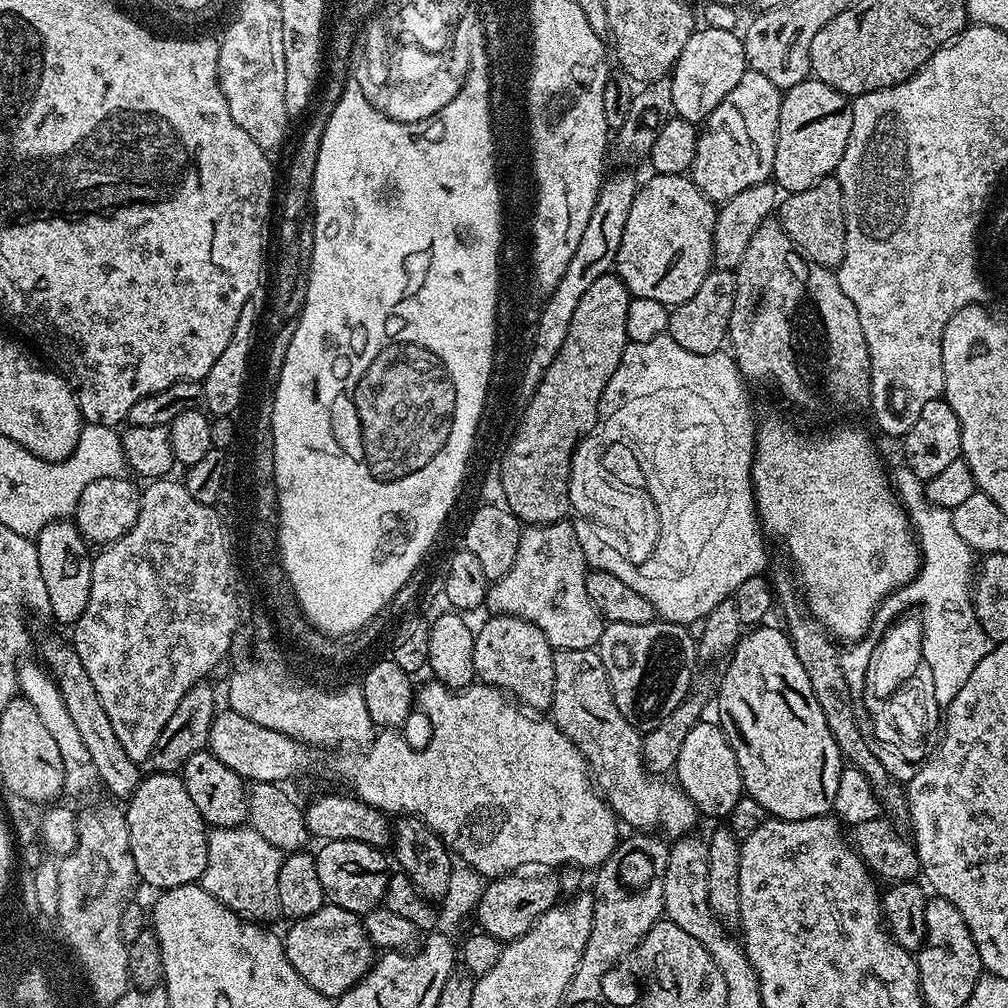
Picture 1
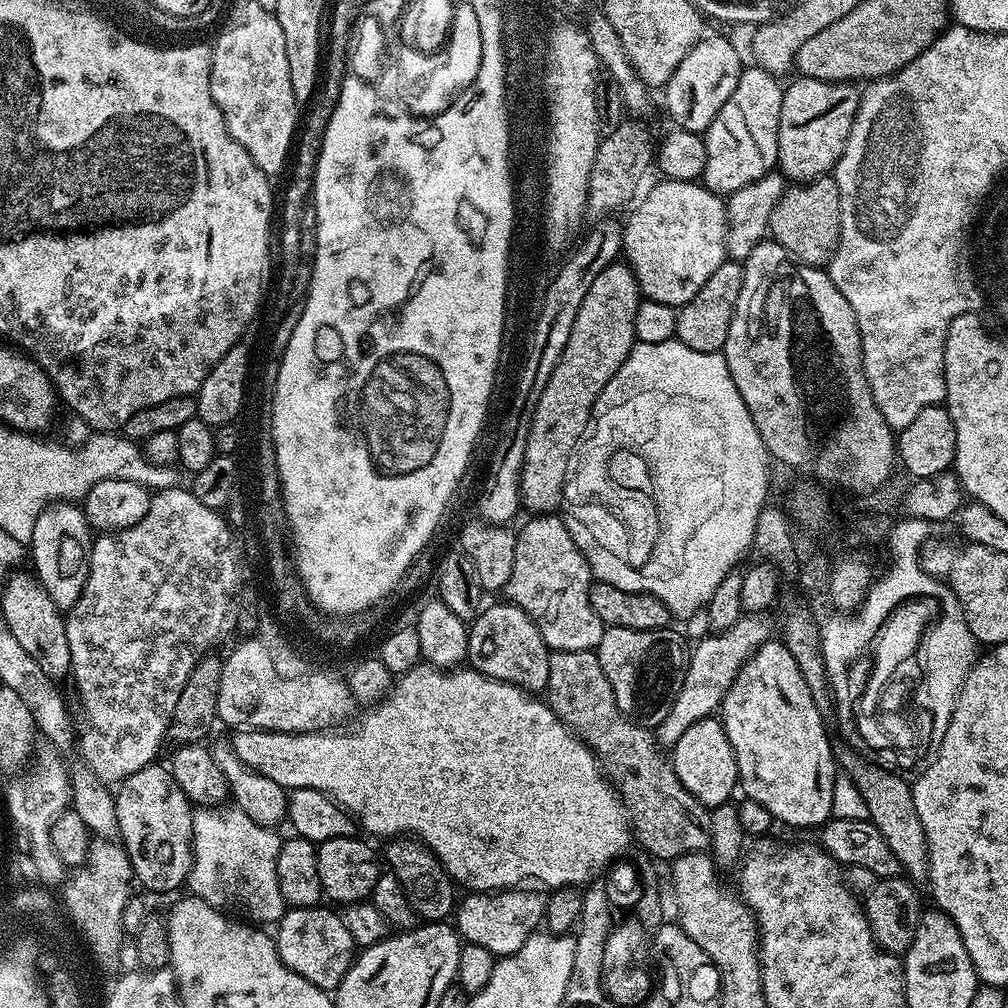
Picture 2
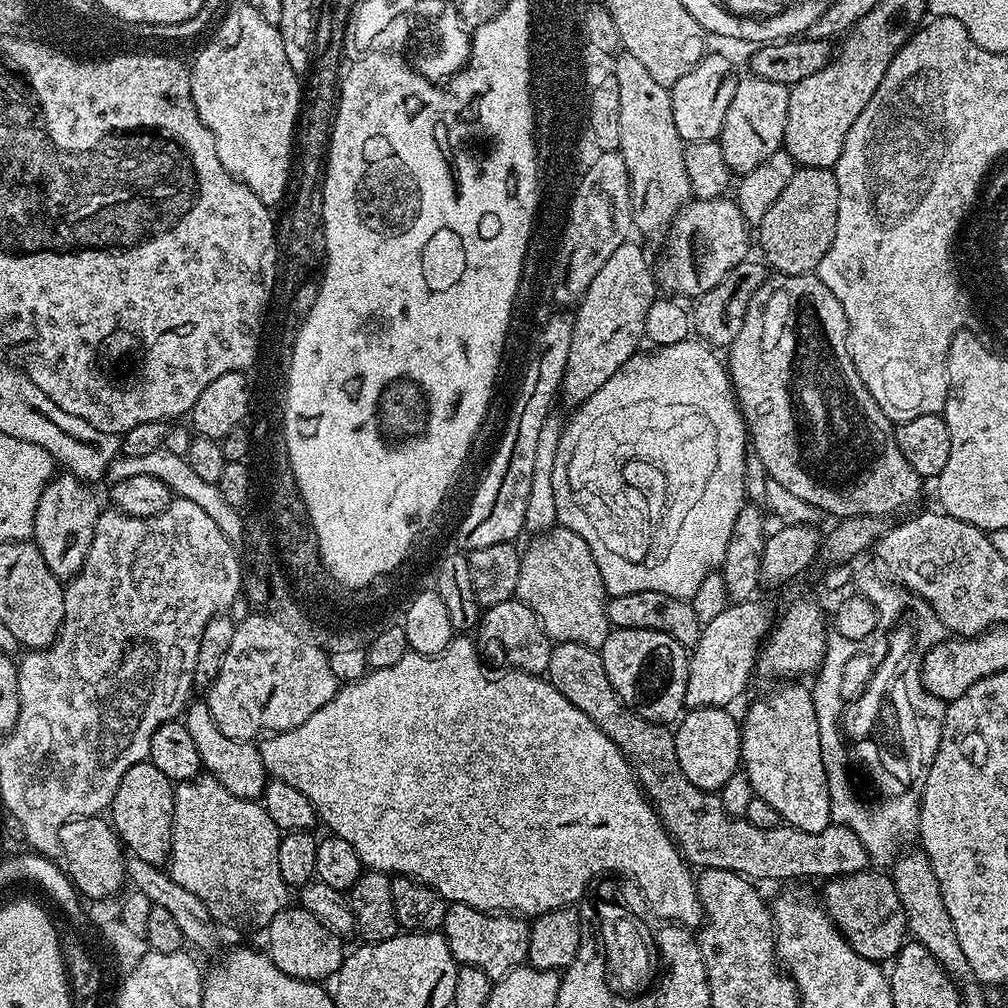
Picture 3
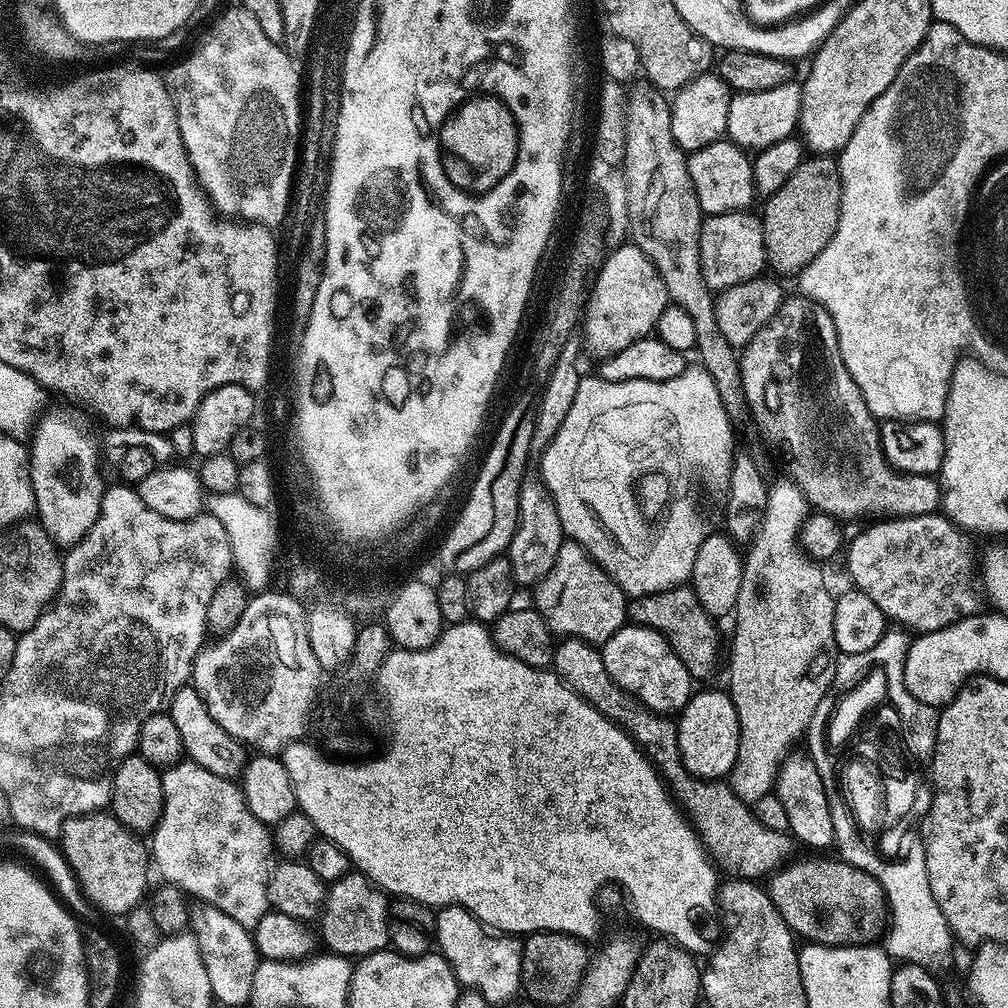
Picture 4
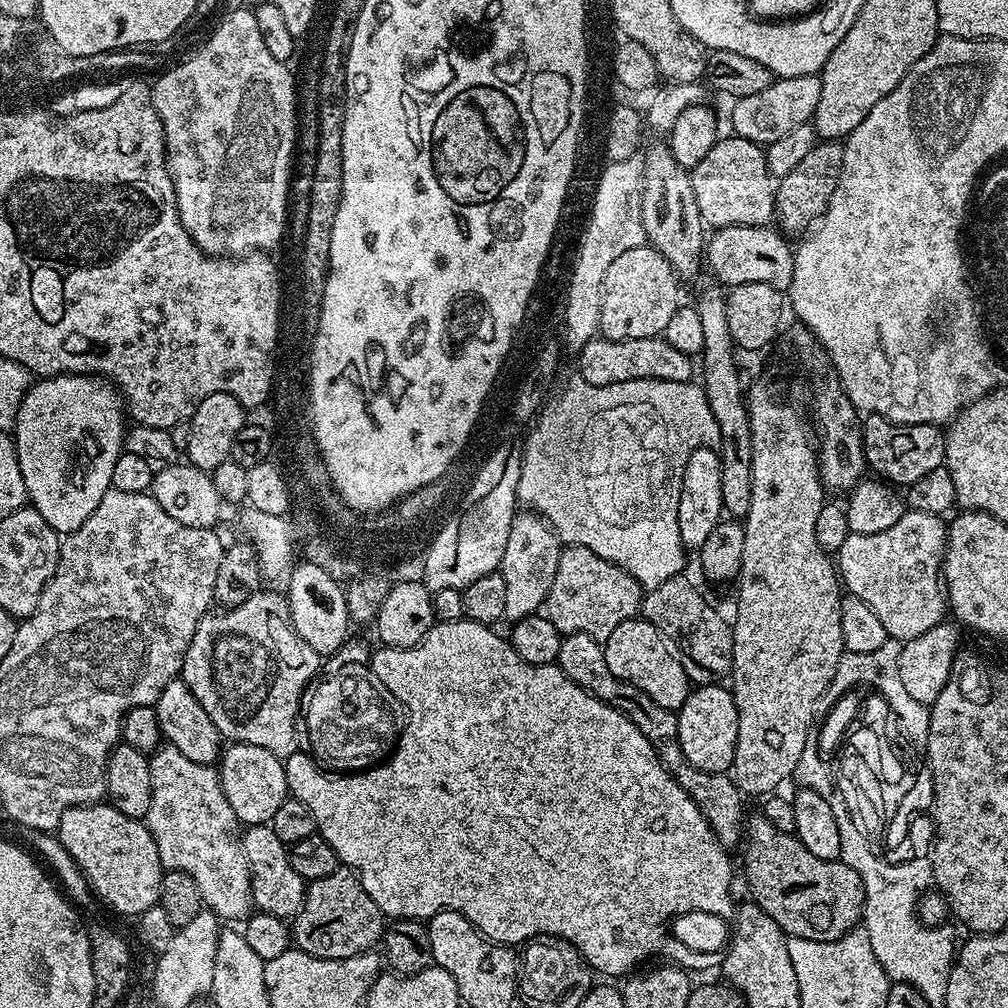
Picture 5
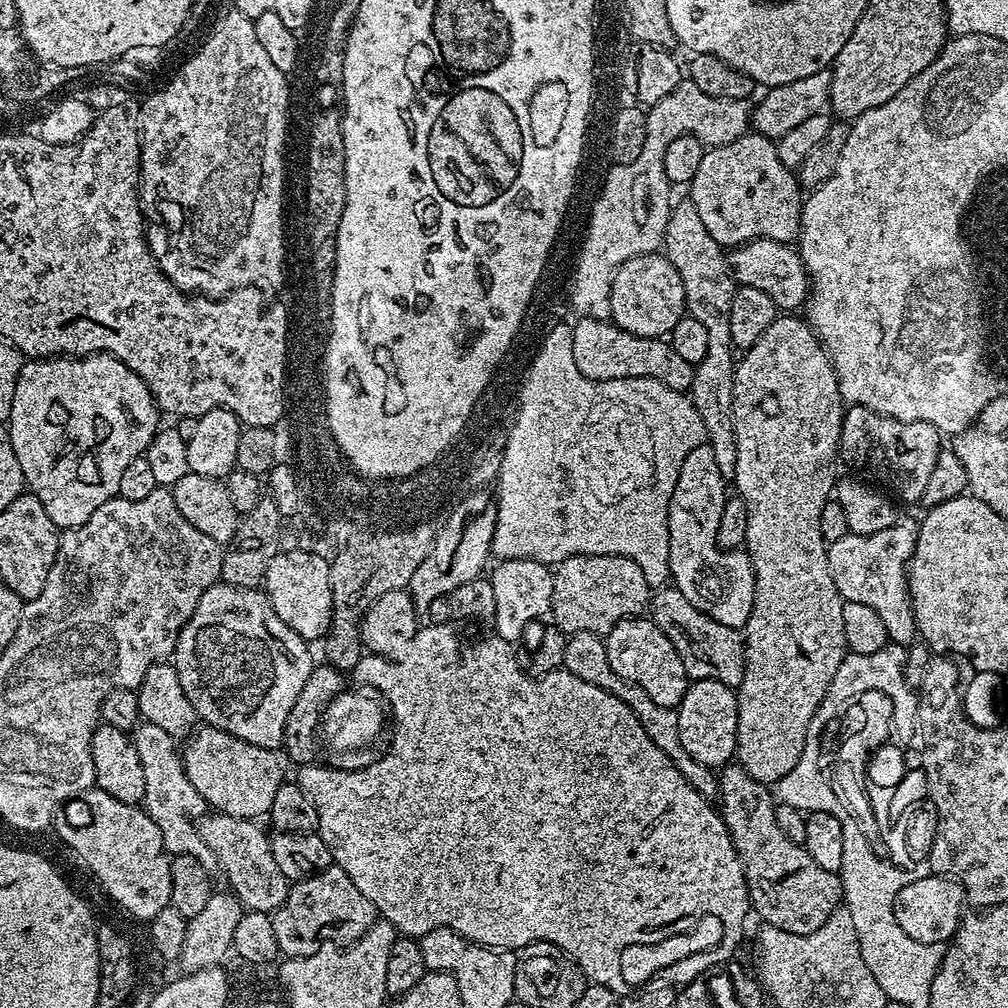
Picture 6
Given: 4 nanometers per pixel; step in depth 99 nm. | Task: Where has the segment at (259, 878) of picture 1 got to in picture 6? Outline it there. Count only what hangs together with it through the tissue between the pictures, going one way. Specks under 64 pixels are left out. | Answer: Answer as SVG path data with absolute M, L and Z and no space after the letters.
M147 722L137 723L131 738L138 750L138 759L142 762L142 771L146 777L146 794L142 807L154 822L154 826L162 830L164 849L172 856L180 856L183 852L190 854L198 858L202 866L211 869L216 864L216 859L206 842L202 842L194 823L205 815L206 805L202 794L194 790L190 778L184 772L184 761L178 751L177 741L170 734L166 734L166 730Z

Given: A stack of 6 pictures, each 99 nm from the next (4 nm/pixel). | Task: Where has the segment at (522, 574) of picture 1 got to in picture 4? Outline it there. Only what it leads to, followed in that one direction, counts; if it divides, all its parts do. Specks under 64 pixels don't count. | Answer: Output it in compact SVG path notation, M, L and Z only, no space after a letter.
M565 539L558 550L557 560L534 590L534 607L557 637L575 638L602 646L618 629L625 627L628 600L623 590L576 540Z

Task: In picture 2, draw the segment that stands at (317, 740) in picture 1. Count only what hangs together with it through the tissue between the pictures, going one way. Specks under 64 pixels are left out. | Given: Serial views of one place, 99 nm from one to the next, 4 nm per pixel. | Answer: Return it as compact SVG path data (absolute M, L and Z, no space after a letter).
M244 638L240 645L233 650L229 656L223 661L223 668L221 670L221 686L218 691L217 717L221 721L223 719L232 727L232 730L251 730L254 728L261 728L264 732L319 732L321 730L331 729L348 711L354 707L354 701L351 700L349 694L344 692L344 687L341 684L336 684L334 678L328 676L304 676L304 680L280 680L280 676L276 676L276 672L272 672L272 660L268 660L268 652L264 652L264 647L254 638Z

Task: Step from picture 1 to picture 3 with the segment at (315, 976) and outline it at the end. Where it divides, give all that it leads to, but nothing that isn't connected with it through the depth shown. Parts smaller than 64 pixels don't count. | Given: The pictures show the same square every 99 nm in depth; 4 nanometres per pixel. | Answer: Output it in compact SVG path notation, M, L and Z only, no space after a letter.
M289 906L277 914L267 926L268 945L266 951L268 957L286 974L290 974L299 980L324 982L324 979L335 977L336 971L342 966L346 955L341 937L335 936L314 914L299 906Z

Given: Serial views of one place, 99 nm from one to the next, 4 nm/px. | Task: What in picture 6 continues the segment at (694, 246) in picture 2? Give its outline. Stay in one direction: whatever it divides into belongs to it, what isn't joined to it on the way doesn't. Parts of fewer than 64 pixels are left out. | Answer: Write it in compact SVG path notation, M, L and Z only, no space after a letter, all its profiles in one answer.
M752 240L741 244L730 256L730 267L737 285L757 288L770 298L780 310L803 309L810 295L810 281L804 259L791 243L783 244L777 240Z

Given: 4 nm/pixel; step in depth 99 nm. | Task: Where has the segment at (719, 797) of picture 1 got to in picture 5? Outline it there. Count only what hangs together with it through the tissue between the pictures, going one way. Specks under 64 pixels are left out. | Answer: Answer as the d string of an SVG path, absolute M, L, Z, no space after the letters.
M702 684L689 691L686 702L678 709L678 738L682 742L682 754L690 758L698 770L727 773L734 762L734 750L738 746L738 710L727 687L718 684Z

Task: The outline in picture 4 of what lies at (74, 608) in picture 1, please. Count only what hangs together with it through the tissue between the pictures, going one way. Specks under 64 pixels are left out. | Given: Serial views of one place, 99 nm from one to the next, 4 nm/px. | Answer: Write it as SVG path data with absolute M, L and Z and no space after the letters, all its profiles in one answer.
M47 416L36 426L35 430L31 433L30 441L30 467L32 470L32 489L34 490L34 498L36 499L36 506L34 509L35 515L38 517L38 523L44 528L46 534L50 537L53 543L57 546L71 546L77 544L78 541L84 537L87 532L92 529L94 522L98 518L100 513L100 507L102 506L102 498L104 497L104 489L106 487L106 481L100 477L100 468L96 465L96 452L98 456L98 450L92 446L91 442L75 428L68 420L63 420L60 416Z

